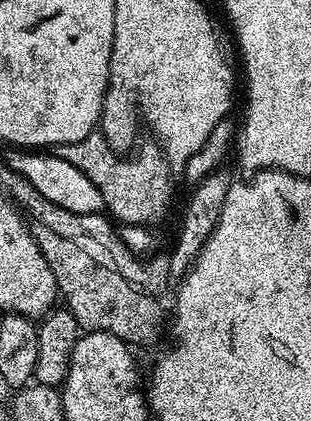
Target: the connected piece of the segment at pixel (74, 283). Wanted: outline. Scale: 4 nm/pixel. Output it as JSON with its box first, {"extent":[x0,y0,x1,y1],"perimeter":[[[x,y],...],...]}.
{"extent":[32,222,162,345],"perimeter":[[[35,222],[32,230],[40,253],[44,253],[44,261],[48,261],[48,269],[52,269],[56,277],[59,296],[66,298],[65,310],[76,317],[83,332],[112,333],[112,337],[120,337],[128,345],[154,343],[161,337],[162,315],[155,300],[143,298],[119,273],[100,265],[90,254],[52,232],[48,226]]]}

